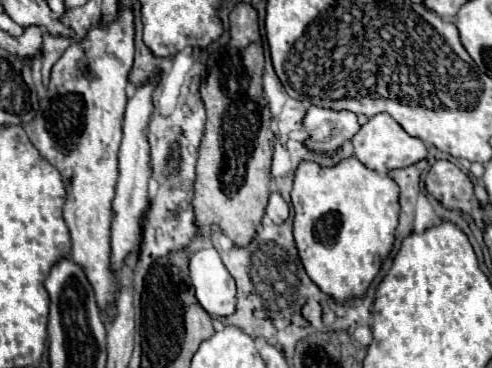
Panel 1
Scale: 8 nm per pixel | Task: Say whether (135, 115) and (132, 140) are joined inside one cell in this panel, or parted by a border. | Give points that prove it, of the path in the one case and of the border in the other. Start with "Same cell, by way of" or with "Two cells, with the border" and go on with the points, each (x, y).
Same cell, by way of (133, 128)

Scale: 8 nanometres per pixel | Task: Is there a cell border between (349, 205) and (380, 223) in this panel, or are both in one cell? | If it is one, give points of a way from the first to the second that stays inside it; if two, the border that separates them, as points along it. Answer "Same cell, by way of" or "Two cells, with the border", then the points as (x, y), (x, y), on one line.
Same cell, by way of (373, 220)

